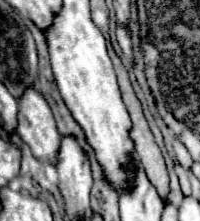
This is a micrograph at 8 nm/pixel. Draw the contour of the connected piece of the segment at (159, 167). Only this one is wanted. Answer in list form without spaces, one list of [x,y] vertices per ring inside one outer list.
[[[108,43],[108,53],[110,53],[110,59],[114,63],[114,69],[116,69],[116,75],[118,75],[118,85],[120,85],[120,91],[122,91],[122,99],[130,111],[130,117],[132,117],[132,139],[134,139],[134,145],[136,145],[136,155],[150,179],[150,183],[156,187],[158,195],[162,197],[162,201],[166,203],[168,199],[168,171],[166,171],[166,163],[164,163],[164,157],[160,153],[160,147],[156,145],[154,141],[154,135],[148,127],[148,121],[142,113],[142,105],[130,85],[130,77],[128,77],[128,71],[124,69],[122,61],[118,59],[118,55],[114,53],[114,49],[110,47]]]

